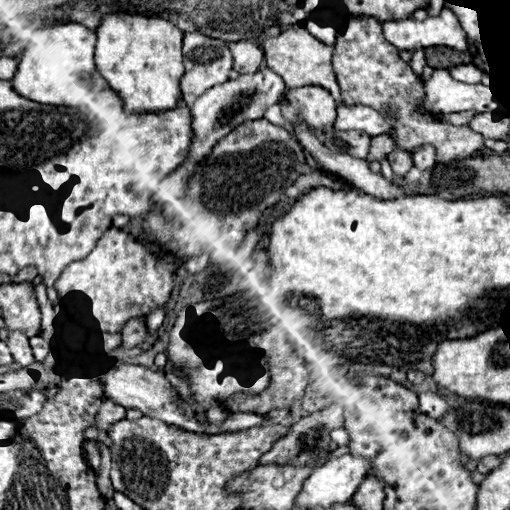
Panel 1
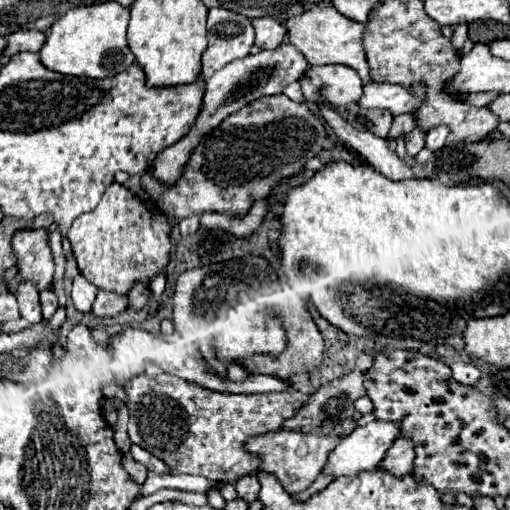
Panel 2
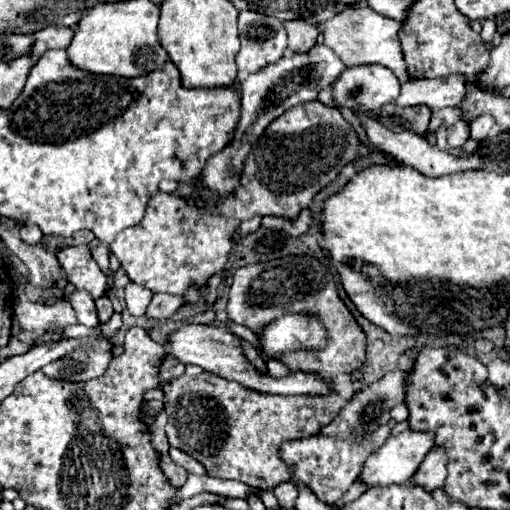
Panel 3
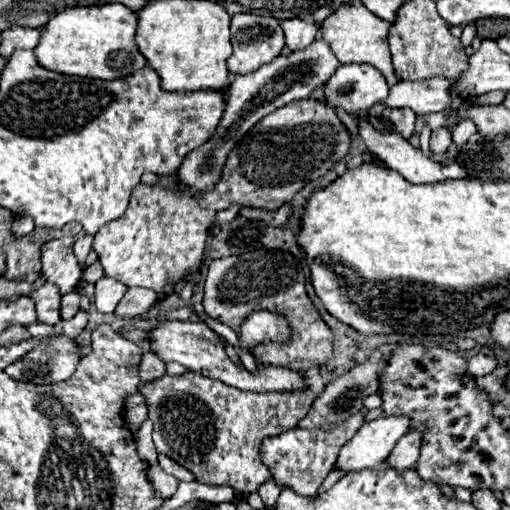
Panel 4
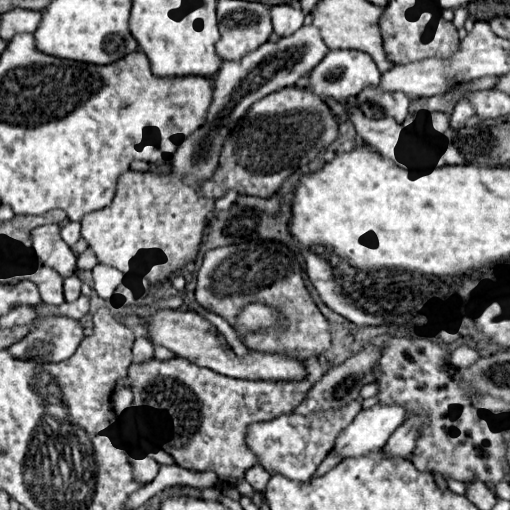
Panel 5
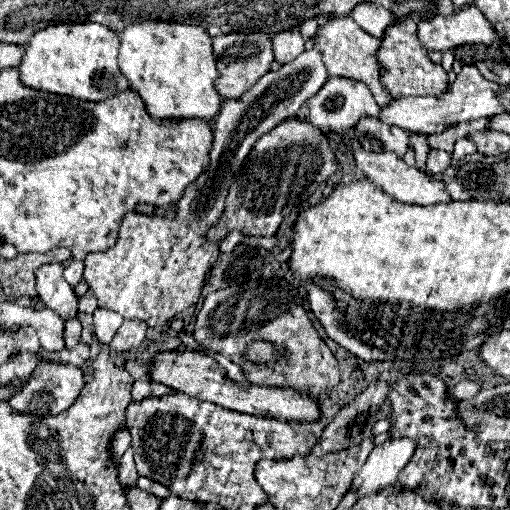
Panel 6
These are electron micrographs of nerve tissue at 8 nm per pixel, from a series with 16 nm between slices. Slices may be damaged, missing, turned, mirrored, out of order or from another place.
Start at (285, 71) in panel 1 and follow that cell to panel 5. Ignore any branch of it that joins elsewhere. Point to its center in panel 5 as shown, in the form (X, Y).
(346, 22)

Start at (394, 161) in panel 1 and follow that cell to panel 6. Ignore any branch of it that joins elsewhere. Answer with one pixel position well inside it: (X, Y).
(438, 160)

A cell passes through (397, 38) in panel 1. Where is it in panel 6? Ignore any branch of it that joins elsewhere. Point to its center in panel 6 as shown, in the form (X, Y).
(469, 27)

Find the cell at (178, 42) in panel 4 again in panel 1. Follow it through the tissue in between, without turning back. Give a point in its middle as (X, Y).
(142, 53)

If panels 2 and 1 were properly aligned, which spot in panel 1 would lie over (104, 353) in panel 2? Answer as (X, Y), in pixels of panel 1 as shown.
(98, 387)

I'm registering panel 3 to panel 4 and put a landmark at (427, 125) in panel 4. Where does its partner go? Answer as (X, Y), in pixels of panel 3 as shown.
(444, 118)

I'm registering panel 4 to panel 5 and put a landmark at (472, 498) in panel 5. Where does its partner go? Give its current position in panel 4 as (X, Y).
(476, 504)

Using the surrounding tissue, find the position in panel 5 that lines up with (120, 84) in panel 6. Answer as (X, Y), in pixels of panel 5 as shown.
(128, 46)

